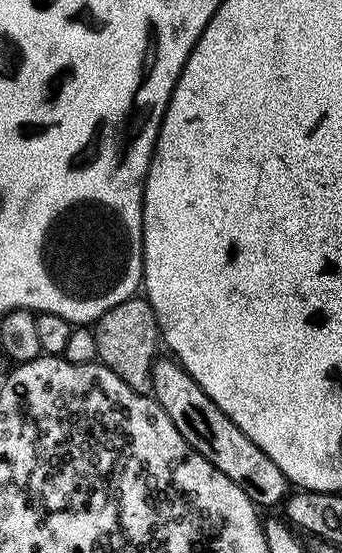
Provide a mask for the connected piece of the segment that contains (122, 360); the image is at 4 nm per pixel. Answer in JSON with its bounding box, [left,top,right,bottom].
[93,296,161,394]

